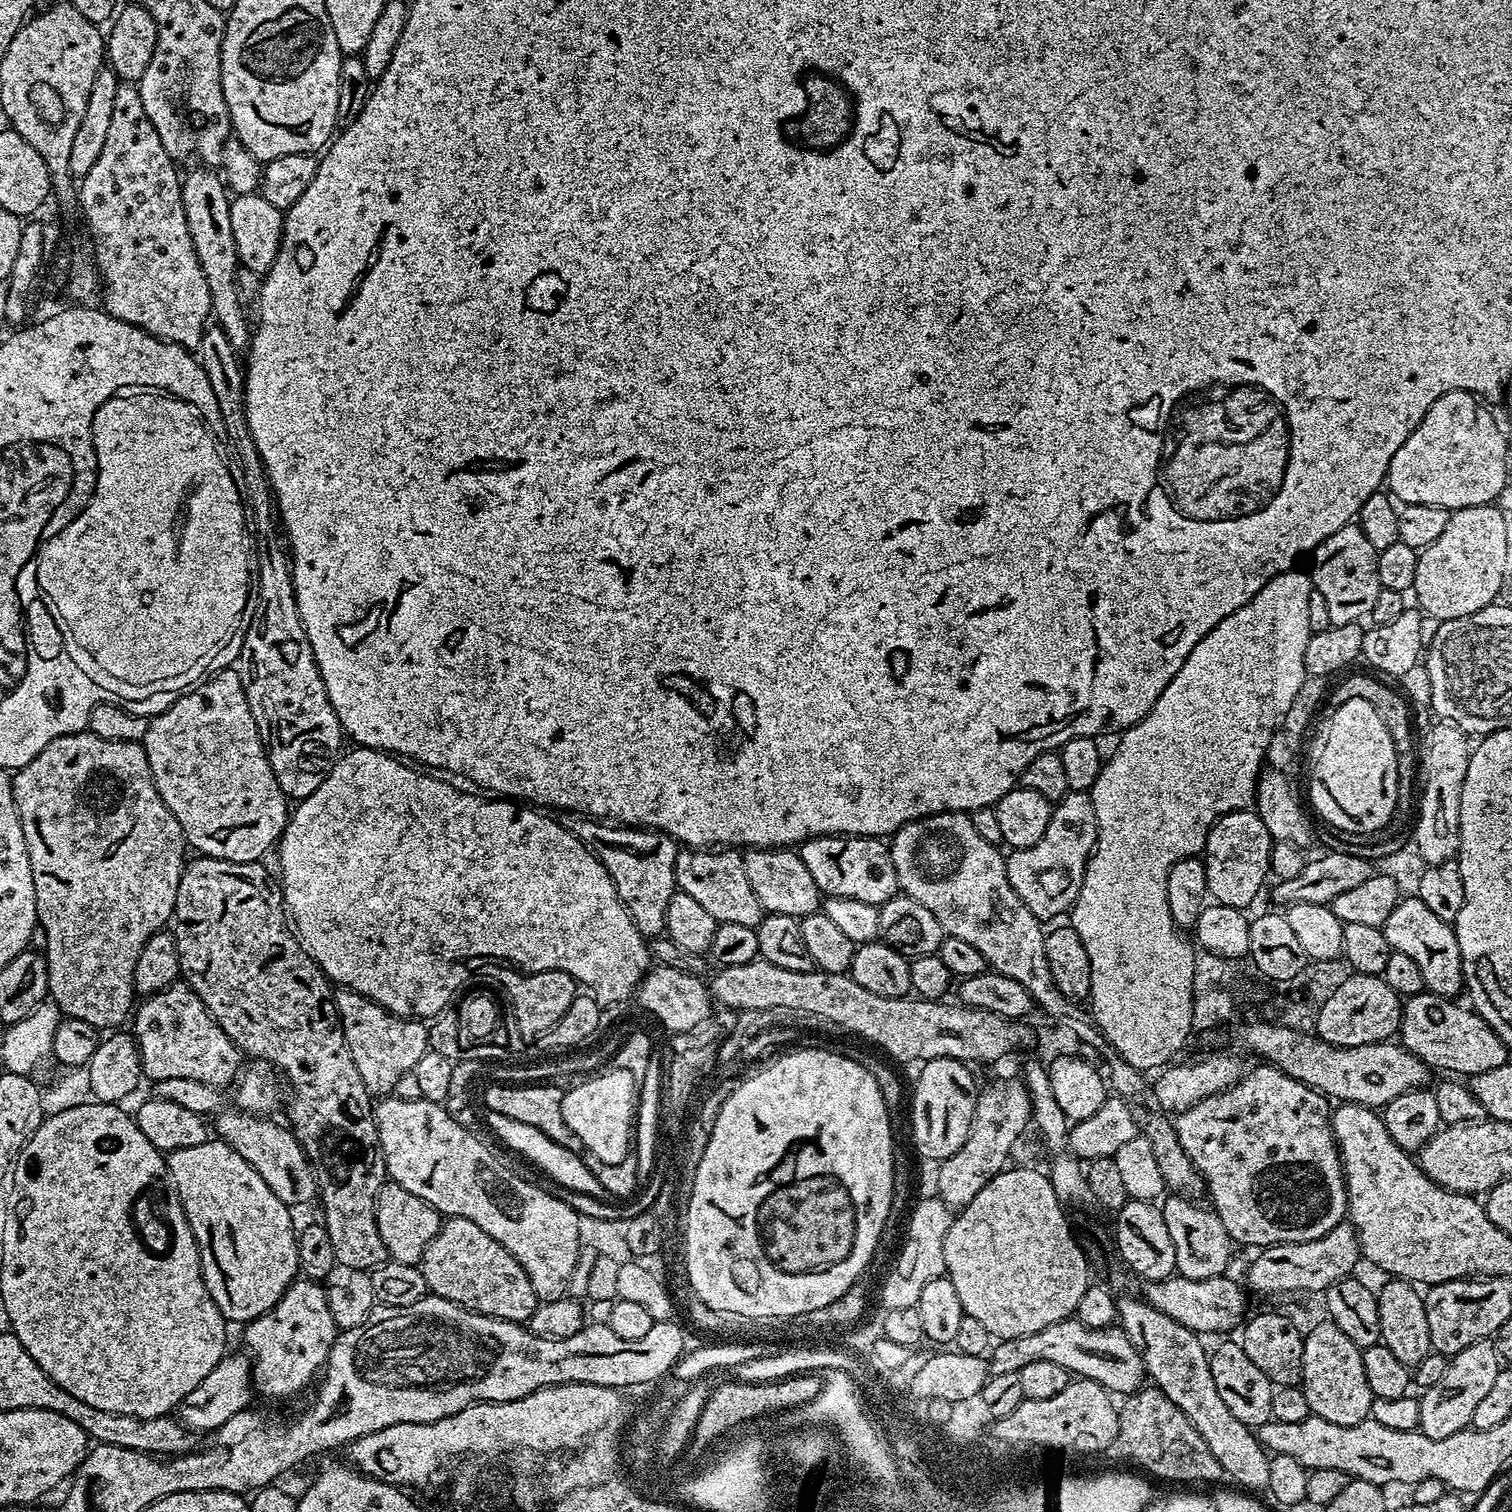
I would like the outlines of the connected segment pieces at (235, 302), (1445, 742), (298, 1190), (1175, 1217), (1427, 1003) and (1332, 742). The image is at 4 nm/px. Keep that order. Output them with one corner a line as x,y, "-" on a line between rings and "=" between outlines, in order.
200,166
204,168
192,168
187,173
186,171
183,173
182,179
180,181
180,193
182,194
182,210
186,214
186,226
190,230
190,242
194,242
194,254
198,254
198,262
202,266
202,274
206,278
206,286
210,286
210,298
212,299
212,316
214,317
215,323
219,324
222,331
225,332
226,338
229,340
229,344
235,350
244,350
248,347
248,342
250,339
250,320
248,324
248,320
244,317
244,304
240,301
240,292
236,289
236,268
238,269
238,259
235,250
235,242
234,242
234,233
231,230
230,224
230,193
221,177
217,175
215,171
211,172
211,167
208,166
=
1436,722
1436,725
1429,730
1424,736
1424,741
1419,741
1418,744
1418,776
1422,781
1424,779
1424,789
1420,792
1420,817
1416,820
1416,836
1414,842
1418,846
1418,850
1422,854
1425,865
1441,864
1447,860
1453,859
1460,850
1460,807
1462,806
1462,782
1466,778
1466,766
1468,765
1468,758
1470,755
1470,740
1464,731
1458,727
1457,724
1450,724
1447,722
=
235,1106
226,1108
215,1113
215,1139
238,1150
238,1154
242,1154
242,1158
246,1158
246,1162
250,1162
250,1166
254,1166
258,1174
262,1174
266,1186
270,1186
270,1190
274,1190
274,1194
278,1194
284,1204
297,1206
296,1204
308,1204
311,1200
313,1203
318,1196
316,1175
308,1156
296,1141
296,1135
287,1127
279,1128
274,1121
268,1120
272,1118
246,1112
=
1177,1194
1169,1195
1162,1204
1166,1230
1170,1230
1170,1242
1174,1244
1176,1272
1195,1280
1225,1275
1229,1271
1228,1255
1234,1249
1233,1241
1226,1234
1226,1226
1222,1226
1215,1211
1205,1208
1199,1208
1196,1202
=
1427,990
1403,1001
1398,1040
1429,1069
1445,1068
1445,1073
1471,1078
1486,1070
1509,1063
1510,1049
1495,1030
1471,1007
1450,1002
1447,996
1435,996
=
1357,696
1344,700
1331,709
1332,717
1328,720
1328,729
1324,732
1324,741
1316,752
1316,761
1308,772
1308,796
1312,799
1311,811
1321,816
1340,834
1355,834
1364,838
1369,834
1380,834
1384,827
1393,823
1396,814
1398,794
1398,762
1390,730
1378,718
1378,710

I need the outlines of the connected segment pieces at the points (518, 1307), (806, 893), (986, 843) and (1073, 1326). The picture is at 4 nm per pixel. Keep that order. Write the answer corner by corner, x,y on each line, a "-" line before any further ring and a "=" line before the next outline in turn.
453,1216
441,1223
418,1267
431,1295
458,1302
464,1308
517,1322
527,1321
537,1311
536,1291
526,1270
482,1226
474,1226
466,1218
=
791,847
750,848
743,853
743,857
750,890
754,890
754,898
758,898
765,913
799,918
821,911
820,887
818,882
814,882
810,870
806,870
806,862
802,862
799,851
=
939,812
933,816
923,816
921,820
911,820
895,832
890,840
899,891
914,898
914,902
926,906
926,910
938,918
947,935
962,938
962,942
974,946
991,971
1020,982
1032,995
1033,1005
1045,1017
1050,1012
1056,1012
1056,1016
1072,1020
1072,1016
1068,1016
1068,1008
1064,1008
1067,998
1058,990
1058,986
1054,986
1050,964
1046,962
1045,929
1040,929
1043,928
1041,921
1014,894
1008,882
1005,853
1000,853
996,847
993,841
976,833
974,822
967,812
=
1078,1319
1059,1320
1034,1334
1009,1340
997,1339
986,1356
989,1376
1016,1374
1026,1362
1055,1362
1073,1377
1093,1380
1109,1393
1131,1394
1145,1383
1144,1363
1135,1346
1119,1326
1088,1328

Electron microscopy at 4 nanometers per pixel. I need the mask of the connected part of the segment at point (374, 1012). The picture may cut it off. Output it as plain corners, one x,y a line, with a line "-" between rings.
340,988
335,993
334,1003
350,1058
354,1058
354,1066
358,1066
358,1074
362,1074
362,1082
368,1087
369,1093
376,1098
394,1093
398,1080
413,1071
418,1058
430,1051
428,1024
420,1018
396,1016
393,1012
387,1012
382,1006
348,988

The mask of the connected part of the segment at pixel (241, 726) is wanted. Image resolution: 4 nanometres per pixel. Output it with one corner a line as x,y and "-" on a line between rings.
225,666
211,673
209,680
204,680
195,685
192,691
182,697
178,697
170,707
162,713
162,721
156,718
149,719
148,729
143,738
143,746
146,750
146,758
148,759
148,769
152,775
152,784
158,790
158,794
162,798
162,802
170,810
170,814
174,814
174,818
178,822
184,839
189,845
192,844
197,849
197,853
205,856
213,856
219,860
229,860
230,862
242,862
243,864
255,864
263,861
264,855
268,851
277,847
280,835
283,834
284,828
288,825
290,815
290,801
285,796
283,790
278,786
278,782
274,778
274,770
270,766
268,756
264,753
264,743
260,741
258,734
258,726
254,722
254,714
250,714
250,702
246,702
246,694
242,690
242,682
240,681
240,673
235,667

